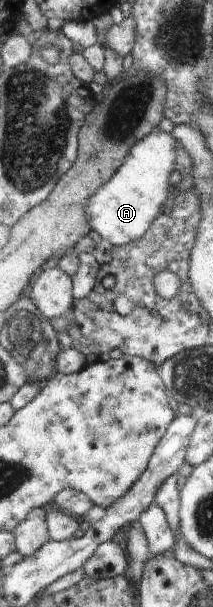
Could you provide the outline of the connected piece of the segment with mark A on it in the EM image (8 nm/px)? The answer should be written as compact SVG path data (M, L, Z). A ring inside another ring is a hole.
M156 130L132 149L128 161L88 204L86 213L92 229L113 247L127 246L144 238L153 223L163 214L169 197L169 179L177 164L177 139L171 133Z

